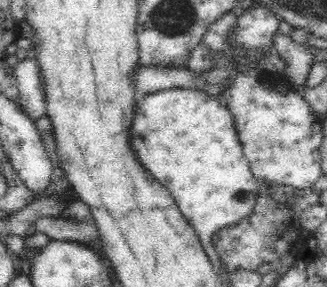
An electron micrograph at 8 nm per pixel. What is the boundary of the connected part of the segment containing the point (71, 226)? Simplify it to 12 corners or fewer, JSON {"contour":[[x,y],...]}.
{"contour":[[44,216],[32,232],[51,240],[97,246],[101,238],[92,219],[76,222]]}

